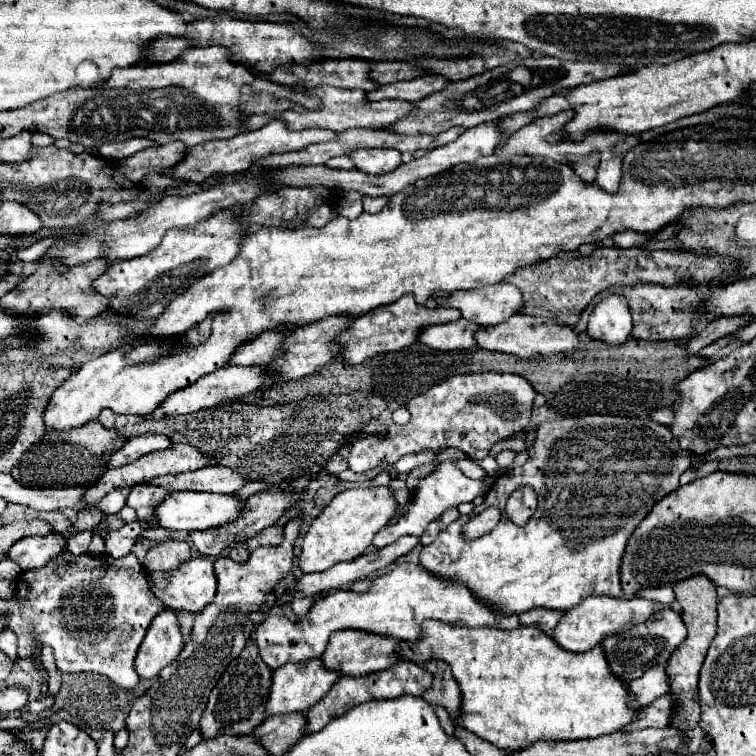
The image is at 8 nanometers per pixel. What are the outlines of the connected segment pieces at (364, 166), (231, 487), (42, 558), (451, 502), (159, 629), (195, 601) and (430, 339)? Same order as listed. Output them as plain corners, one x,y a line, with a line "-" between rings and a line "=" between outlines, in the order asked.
360,148
350,154
356,168
366,174
386,174
402,164
402,154
394,148
=
206,466
196,472
182,472
178,476
160,476
150,480
152,484
160,484
166,490
202,490
202,492
238,492
242,486
250,482
250,478
240,478
230,468
222,466
=
56,532
48,536
26,536
10,548
8,558
22,570
36,570
38,566
46,566
46,562
50,562
50,558
56,558
64,548
66,540
=
442,462
442,464
434,470
434,474
428,476
428,478
424,478
424,480
420,482
420,486
416,488
414,500
412,500
412,506
410,506
410,512
408,512
404,518
398,518
396,524
390,524
390,526
386,526
384,530
380,530
380,532
376,534
376,538
374,538
374,546
376,546
376,548
384,548
384,546
396,542
400,536
422,536
424,530
428,528
428,524
434,522
436,518
440,518
444,510
456,508
456,506
462,504
462,502
472,502
476,496
484,494
484,490
486,490
486,488
482,486
480,480
472,480
472,478
464,476
464,474
462,474
454,464
450,464
450,462
=
162,610
148,626
146,638
134,658
140,678
156,678
182,650
182,634
178,618
172,610
=
206,556
190,558
188,562
182,562
178,568
168,572
150,572
150,590
164,602
164,606
172,610
188,610
188,612
200,612
204,606
208,606
214,600
216,594
216,574
212,560
=
460,318
456,322
426,326
420,334
420,342
442,352
470,350
470,348
478,348
478,342
476,342
478,330
482,330
482,326

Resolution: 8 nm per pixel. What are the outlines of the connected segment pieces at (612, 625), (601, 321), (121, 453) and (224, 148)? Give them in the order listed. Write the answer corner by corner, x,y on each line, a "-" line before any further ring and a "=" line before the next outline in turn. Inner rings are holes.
590,596
582,600
578,606
570,608
564,612
560,624
554,628
552,638
566,650
570,652
588,652
594,646
598,646
606,636
612,634
622,634
626,628
646,622
646,618
652,618
656,614
656,604
654,600
646,598
614,598
614,596
=
620,294
602,298
590,314
586,330
588,336
606,344
624,344
632,332
632,318
628,308
628,300
=
144,434
144,436
130,438
126,442
126,446
122,446
122,450
118,450
118,452
112,454
108,466
130,464
132,460
138,460
144,454
150,454
150,452
156,452
156,450
166,450
172,444
174,444
172,438
162,436
162,434
=
270,120
260,130
242,132
230,140
214,140
214,142
204,142
204,144
198,144
194,148
188,148
186,158
172,170
172,174
174,174
174,178
182,178
182,180
190,178
192,182
202,182
202,180
216,176
216,174
234,174
234,172
248,170
254,164
254,160
262,158
262,156
294,152
294,150
302,150
310,144
328,142
334,138
336,138
336,132
330,132
330,130
310,128
310,130
294,132
288,128
288,124
284,120

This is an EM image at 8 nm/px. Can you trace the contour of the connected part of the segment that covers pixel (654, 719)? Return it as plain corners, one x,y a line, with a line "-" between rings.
668,693
660,697
660,700
654,700
650,706
644,708
642,716
632,722
630,726
624,728
624,732
640,730
640,728
665,728
670,726
670,720
673,713
671,708
675,699
672,694

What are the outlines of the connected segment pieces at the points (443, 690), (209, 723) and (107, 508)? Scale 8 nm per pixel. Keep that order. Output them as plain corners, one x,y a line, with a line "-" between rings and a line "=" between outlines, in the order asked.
428,660
424,664
424,668
434,676
434,684
430,690
424,692
424,700
428,700
432,706
440,704
448,710
452,720
458,720
462,714
462,692
460,686
456,682
456,678
452,676
450,664
442,662
442,660
=
248,640
244,652
226,668
226,672
210,692
210,700
200,722
202,736
214,738
218,734
250,734
250,730
254,730
254,726
260,726
260,722
266,718
266,696
270,694
270,682
270,666
262,662
256,644
=
114,490
114,494
108,494
98,504
106,514
116,514
126,504
126,496
128,494
130,494
130,490

